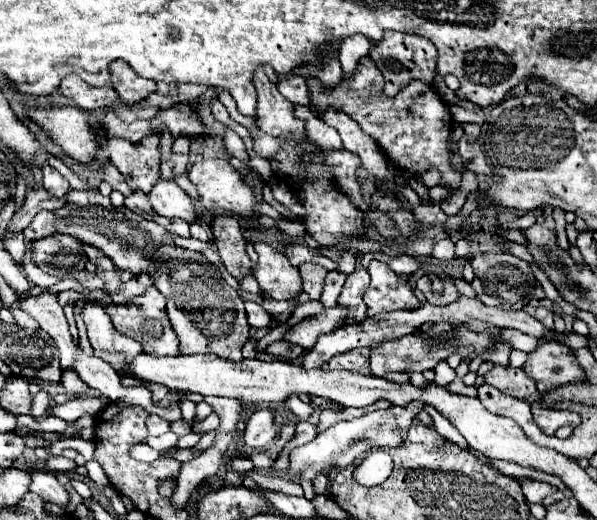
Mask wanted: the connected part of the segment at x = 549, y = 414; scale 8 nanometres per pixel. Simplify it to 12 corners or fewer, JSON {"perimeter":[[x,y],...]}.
{"perimeter":[[532,410],[544,434],[560,426],[580,424],[580,416],[562,410]]}

